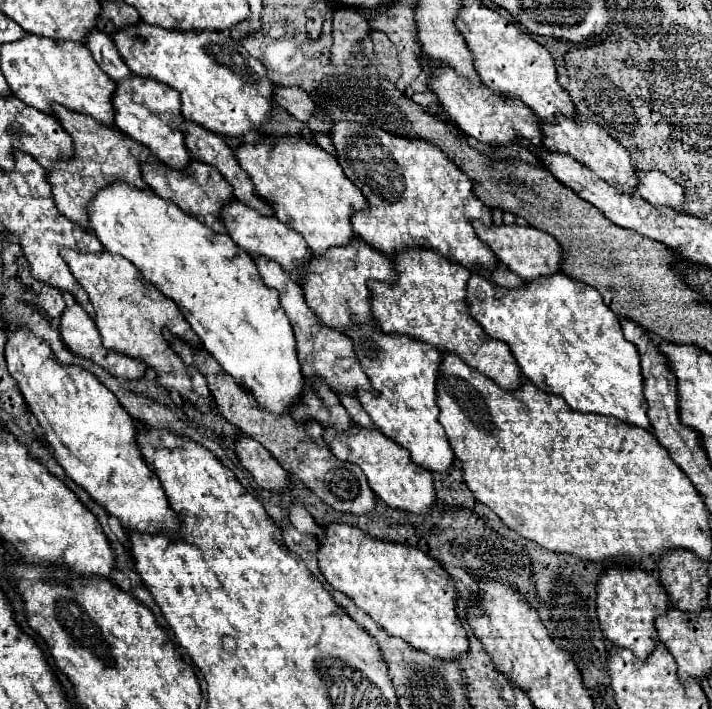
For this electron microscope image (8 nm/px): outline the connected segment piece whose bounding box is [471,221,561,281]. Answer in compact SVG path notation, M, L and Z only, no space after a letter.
M471 221L475 233L481 237L481 241L485 241L491 251L495 253L495 257L507 265L513 273L517 273L521 279L531 281L537 279L541 275L547 273L557 273L559 265L561 265L561 249L557 249L557 241L553 241L553 237L549 233L537 231L535 227L519 227L519 225L489 225L485 227L485 223L481 221Z

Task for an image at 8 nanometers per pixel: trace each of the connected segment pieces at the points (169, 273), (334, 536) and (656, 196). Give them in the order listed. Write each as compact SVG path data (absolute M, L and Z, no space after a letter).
M115 181L115 183L103 187L101 191L97 191L97 195L93 197L93 201L87 205L87 213L89 213L89 229L91 229L93 235L97 235L97 239L101 241L101 245L103 245L109 253L119 253L119 255L123 255L125 259L129 259L129 261L141 271L141 275L143 275L147 281L151 281L165 297L169 297L171 301L177 303L177 307L181 309L183 317L189 321L189 325L193 327L193 331L199 335L203 347L219 361L219 365L221 365L229 375L233 375L233 379L235 379L239 385L245 385L245 387L255 395L257 403L259 403L265 411L271 411L271 413L277 413L277 415L289 411L291 403L293 403L295 399L299 399L299 393L301 393L301 389L303 389L303 375L301 375L301 367L299 367L299 361L297 361L297 349L295 349L295 345L293 345L293 329L291 329L289 319L285 317L285 313L283 313L283 309L281 309L281 305L279 305L279 301L277 301L277 291L275 291L275 289L269 289L269 287L261 281L261 275L259 275L259 271L257 271L253 259L249 257L249 253L237 249L237 245L233 243L233 239L231 239L229 235L215 233L213 229L201 225L195 217L191 217L191 215L187 215L185 211L181 211L175 203L157 197L149 187L139 189L139 187L133 187L133 185L125 183L125 181Z
M331 523L319 541L319 569L325 579L369 613L383 629L409 641L433 657L453 659L467 653L467 633L455 613L455 585L447 571L415 547L405 547L389 539L377 539L347 523Z
M637 171L635 175L635 191L653 201L653 205L673 205L675 209L683 209L683 189L671 177L661 171Z

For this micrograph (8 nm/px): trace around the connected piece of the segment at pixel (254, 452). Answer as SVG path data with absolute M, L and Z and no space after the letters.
M239 435L235 439L235 451L241 465L253 475L253 479L267 491L285 491L287 489L287 471L277 463L277 459L259 445L253 437Z

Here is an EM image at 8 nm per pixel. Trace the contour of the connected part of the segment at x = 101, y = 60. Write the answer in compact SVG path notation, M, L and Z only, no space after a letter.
M91 29L87 39L85 39L91 55L95 57L97 65L113 79L113 81L119 81L119 79L125 79L127 75L131 75L129 67L121 61L113 41L109 35L105 35L103 31L99 29Z

